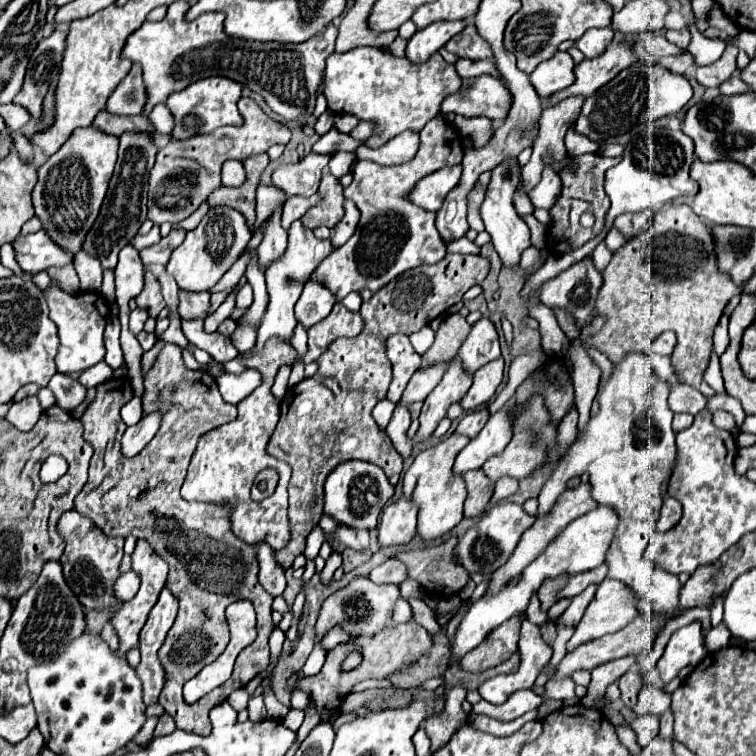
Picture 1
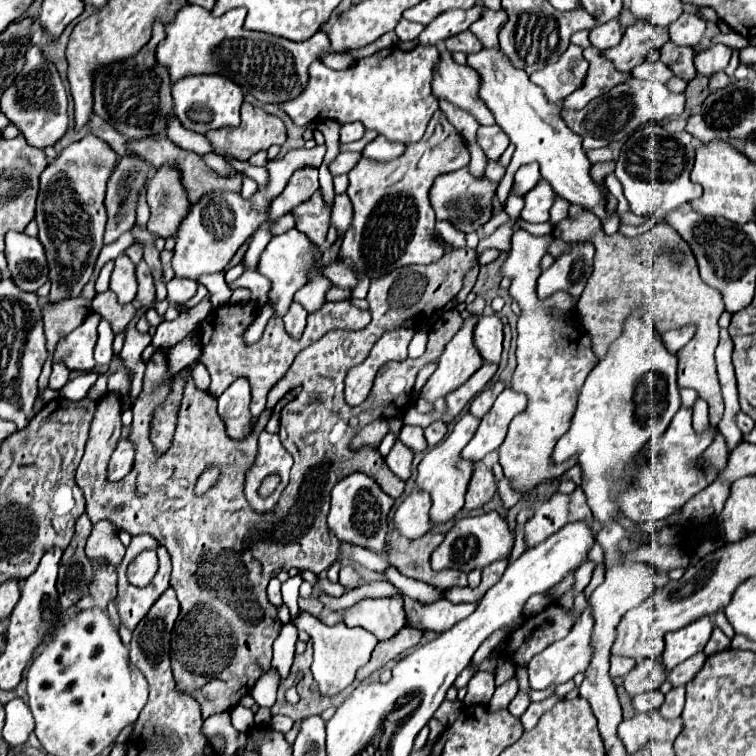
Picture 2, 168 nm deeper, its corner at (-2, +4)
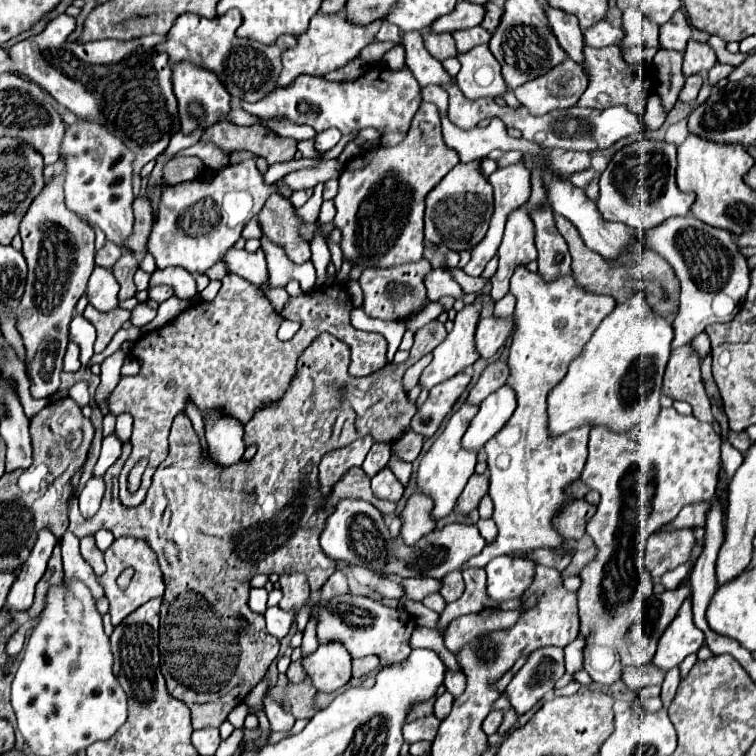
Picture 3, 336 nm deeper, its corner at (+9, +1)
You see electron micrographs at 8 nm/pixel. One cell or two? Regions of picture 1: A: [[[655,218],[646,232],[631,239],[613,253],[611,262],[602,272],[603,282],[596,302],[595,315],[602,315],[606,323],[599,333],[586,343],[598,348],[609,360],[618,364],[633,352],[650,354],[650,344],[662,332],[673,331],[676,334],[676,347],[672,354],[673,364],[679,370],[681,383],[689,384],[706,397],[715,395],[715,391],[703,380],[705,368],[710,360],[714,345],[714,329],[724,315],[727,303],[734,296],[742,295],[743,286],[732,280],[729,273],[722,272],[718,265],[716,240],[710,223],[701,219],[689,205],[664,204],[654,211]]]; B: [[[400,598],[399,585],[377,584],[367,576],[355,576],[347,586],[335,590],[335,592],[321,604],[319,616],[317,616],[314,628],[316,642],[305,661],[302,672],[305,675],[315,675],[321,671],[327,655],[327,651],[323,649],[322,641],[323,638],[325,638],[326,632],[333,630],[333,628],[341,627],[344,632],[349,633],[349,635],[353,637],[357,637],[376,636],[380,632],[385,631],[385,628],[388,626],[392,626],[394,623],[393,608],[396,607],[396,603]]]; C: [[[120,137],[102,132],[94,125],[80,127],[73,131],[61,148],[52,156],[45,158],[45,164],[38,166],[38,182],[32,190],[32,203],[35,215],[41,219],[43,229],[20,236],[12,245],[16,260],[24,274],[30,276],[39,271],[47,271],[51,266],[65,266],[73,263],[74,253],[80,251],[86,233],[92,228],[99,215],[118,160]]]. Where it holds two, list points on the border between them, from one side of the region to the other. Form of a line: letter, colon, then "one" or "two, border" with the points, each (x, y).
A: one
B: one
C: two, border (44, 228), (48, 235), (57, 243), (74, 252)

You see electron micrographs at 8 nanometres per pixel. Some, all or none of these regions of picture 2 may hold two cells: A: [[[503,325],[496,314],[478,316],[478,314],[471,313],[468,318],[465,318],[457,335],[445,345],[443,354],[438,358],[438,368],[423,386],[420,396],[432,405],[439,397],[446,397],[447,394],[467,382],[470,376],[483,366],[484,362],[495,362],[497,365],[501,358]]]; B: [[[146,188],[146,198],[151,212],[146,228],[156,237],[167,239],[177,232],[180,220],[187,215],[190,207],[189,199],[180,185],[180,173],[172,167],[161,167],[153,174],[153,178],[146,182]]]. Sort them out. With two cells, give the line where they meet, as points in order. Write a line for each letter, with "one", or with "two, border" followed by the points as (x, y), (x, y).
A: two, border (480, 316), (473, 328), (473, 343), (484, 361)
B: one

